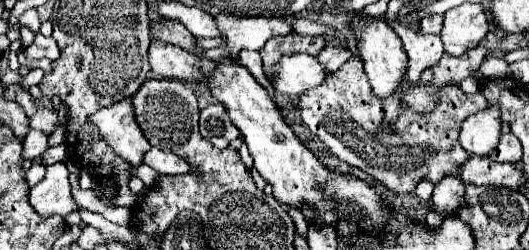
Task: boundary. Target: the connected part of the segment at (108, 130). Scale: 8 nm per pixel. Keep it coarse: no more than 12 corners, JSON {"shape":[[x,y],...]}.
{"shape":[[131,97],[95,111],[107,145],[133,167],[151,149]]}

